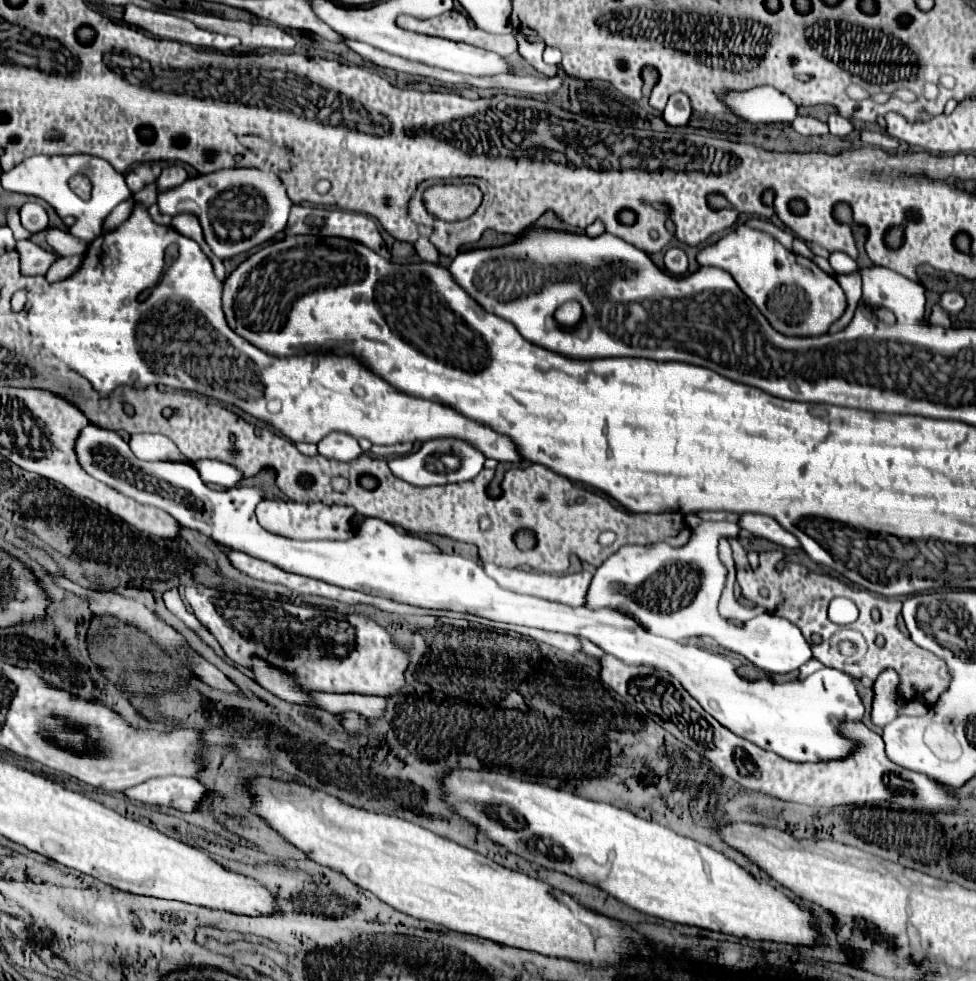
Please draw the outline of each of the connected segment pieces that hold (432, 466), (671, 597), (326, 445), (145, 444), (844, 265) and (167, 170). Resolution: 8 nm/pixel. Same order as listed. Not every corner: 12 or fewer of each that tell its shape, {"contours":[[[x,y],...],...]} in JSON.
{"contours":[[[429,440],[387,464],[413,486],[471,480],[485,456],[463,440]],[[711,522],[685,546],[623,546],[585,608],[651,634],[711,636],[771,674],[811,646],[795,624],[719,616],[727,568]],[[333,432],[317,444],[321,456],[351,462],[363,454],[353,436]],[[133,434],[141,460],[185,460],[163,434]],[[833,252],[829,264],[835,274],[857,268],[857,262],[843,252]],[[179,164],[165,166],[157,178],[159,190],[169,190],[187,180]]]}

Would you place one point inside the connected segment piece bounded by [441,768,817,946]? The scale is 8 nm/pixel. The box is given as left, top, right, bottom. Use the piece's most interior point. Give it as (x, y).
(644, 865)

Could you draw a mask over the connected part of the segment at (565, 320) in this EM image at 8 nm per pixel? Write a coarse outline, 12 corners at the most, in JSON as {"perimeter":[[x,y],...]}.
{"perimeter":[[577,302],[563,304],[555,318],[561,326],[575,326],[581,320]]}

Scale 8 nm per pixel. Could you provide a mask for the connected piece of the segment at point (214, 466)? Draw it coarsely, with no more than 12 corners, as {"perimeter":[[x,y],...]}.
{"perimeter":[[199,460],[193,466],[205,484],[239,486],[243,472],[221,460]]}

